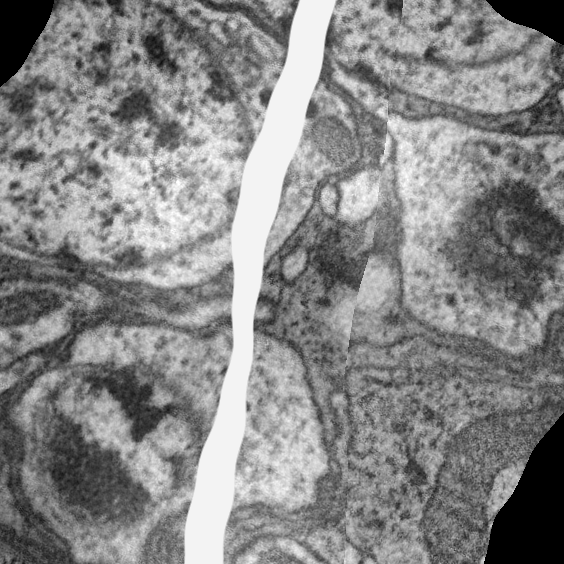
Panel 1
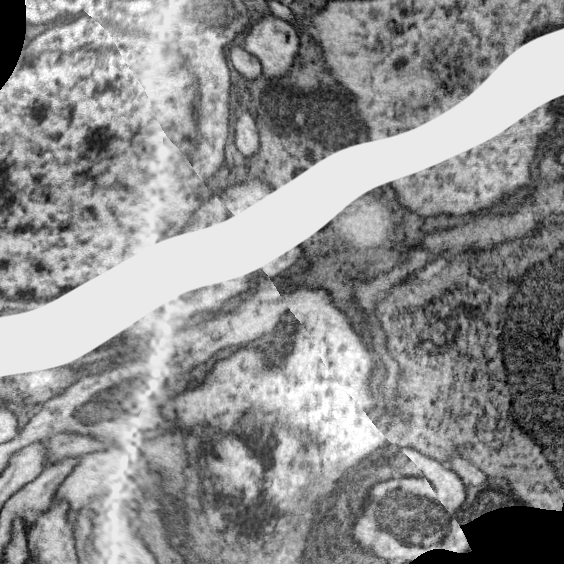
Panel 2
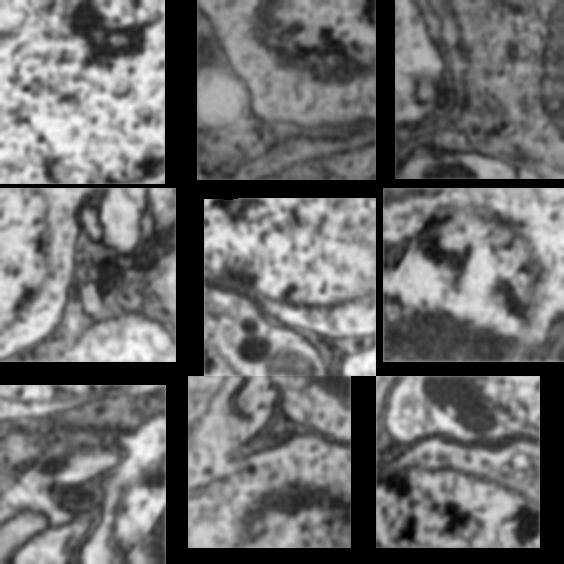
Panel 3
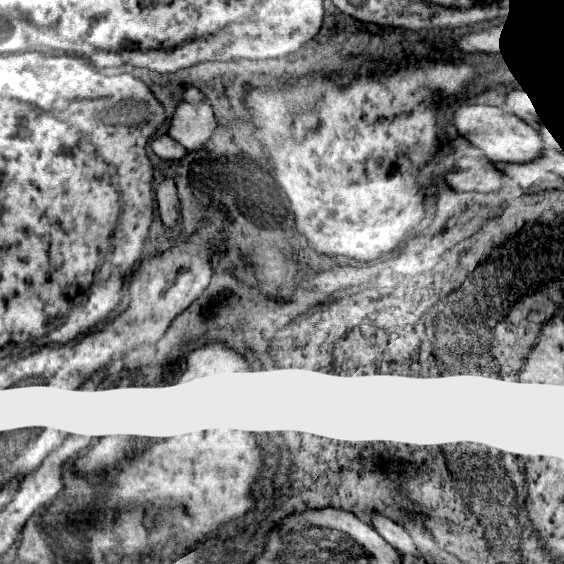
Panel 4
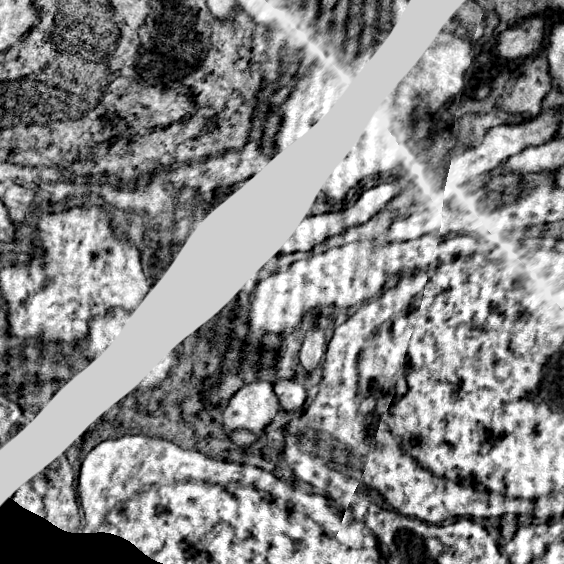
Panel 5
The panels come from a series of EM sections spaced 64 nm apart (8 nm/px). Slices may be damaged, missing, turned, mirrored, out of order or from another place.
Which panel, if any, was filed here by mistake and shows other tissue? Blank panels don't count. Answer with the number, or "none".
none

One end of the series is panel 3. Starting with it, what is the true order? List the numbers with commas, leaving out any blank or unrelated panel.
3, 1, 2, 4, 5

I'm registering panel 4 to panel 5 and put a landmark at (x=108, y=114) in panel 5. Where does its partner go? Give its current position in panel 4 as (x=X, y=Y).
(x=395, y=329)

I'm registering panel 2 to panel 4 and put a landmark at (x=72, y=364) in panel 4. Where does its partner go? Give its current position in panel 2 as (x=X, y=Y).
(x=185, y=341)

